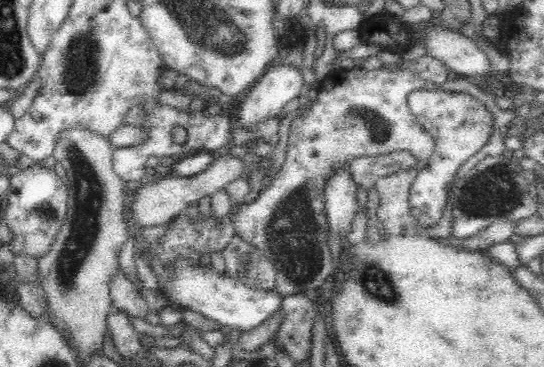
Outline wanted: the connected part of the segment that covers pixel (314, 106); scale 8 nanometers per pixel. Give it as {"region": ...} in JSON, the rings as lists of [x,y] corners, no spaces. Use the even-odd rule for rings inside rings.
{"region":[[[360,68],[339,69],[329,72],[311,95],[307,111],[290,124],[286,157],[269,185],[259,192],[251,204],[237,207],[230,214],[236,232],[251,245],[260,249],[274,265],[279,295],[313,293],[334,272],[329,248],[329,225],[326,218],[324,189],[329,176],[349,165],[355,157],[381,155],[393,151],[409,151],[417,158],[417,165],[379,178],[375,188],[380,197],[376,215],[389,234],[419,234],[447,238],[452,231],[451,201],[444,207],[443,217],[432,226],[425,226],[411,217],[408,197],[416,175],[423,169],[434,152],[434,137],[409,111],[408,96],[418,89],[467,93],[485,105],[493,116],[493,129],[487,143],[466,159],[458,171],[464,176],[482,159],[503,153],[503,133],[513,123],[515,112],[501,110],[495,104],[496,95],[483,93],[467,78],[453,76],[441,85],[421,79],[411,70],[365,71]]]}

